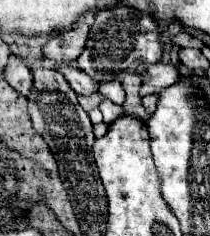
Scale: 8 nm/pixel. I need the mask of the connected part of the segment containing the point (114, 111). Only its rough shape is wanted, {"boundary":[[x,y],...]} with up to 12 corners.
{"boundary":[[107,98],[100,103],[103,120],[112,124],[124,113]]}

